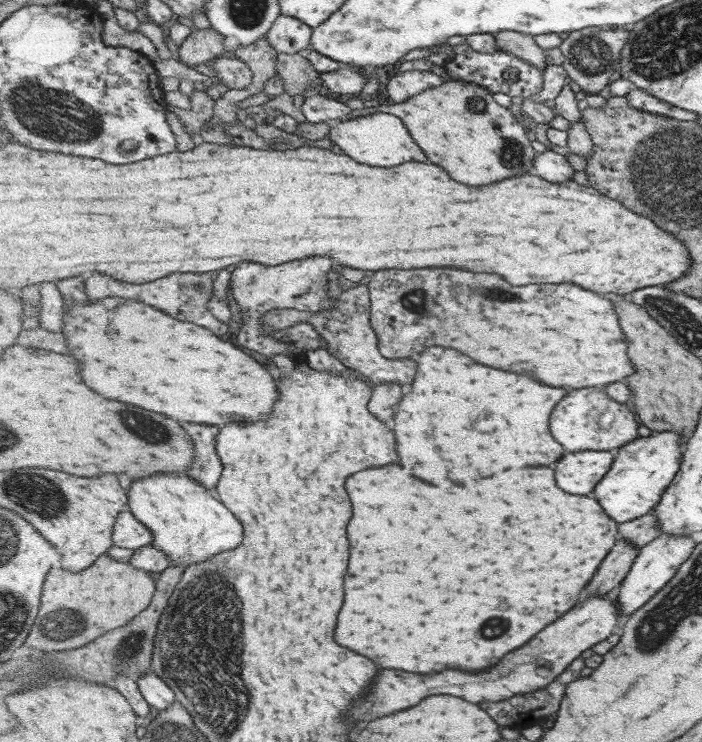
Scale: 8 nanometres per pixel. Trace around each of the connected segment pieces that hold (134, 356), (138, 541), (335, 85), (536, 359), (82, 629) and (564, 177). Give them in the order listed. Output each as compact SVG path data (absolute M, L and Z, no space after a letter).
M107 298L99 304L89 302L67 308L70 310L65 310L63 334L67 334L65 338L69 340L73 354L79 360L85 360L81 362L85 382L89 382L89 386L93 386L105 398L143 406L145 410L167 414L171 418L177 416L179 422L197 422L211 426L269 420L277 400L281 398L273 374L261 362L245 354L237 346L217 338L218 335L208 328L177 320L146 303L125 298Z
M130 510L118 516L114 530L114 546L136 551L149 546L155 540L154 534Z
M340 64L339 69L321 72L321 80L325 90L340 94L362 93L369 79L357 72L354 67Z
M423 268L377 270L367 288L371 300L369 320L379 336L383 356L389 359L411 358L429 346L443 344L447 348L457 348L487 366L515 370L517 374L531 374L533 378L547 382L547 386L571 386L573 389L604 388L611 382L626 382L627 376L635 373L635 364L627 358L625 334L619 326L611 300L575 284L531 284L517 288L495 274Z
M103 554L91 570L73 574L67 570L51 570L43 590L43 606L39 612L39 626L35 626L35 646L39 650L70 651L78 649L109 630L125 626L149 608L157 592L157 581L147 570L139 570L131 560L118 562Z
M552 150L539 153L534 162L534 173L549 182L569 182L573 180L573 166L568 157L557 154Z

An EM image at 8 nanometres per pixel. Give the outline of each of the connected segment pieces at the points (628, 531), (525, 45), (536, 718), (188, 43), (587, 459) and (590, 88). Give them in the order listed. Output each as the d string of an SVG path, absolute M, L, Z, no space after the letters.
M654 510L654 512L646 514L645 517L619 524L618 539L627 539L633 545L643 548L661 536L661 532L663 532L663 529L661 529L657 512Z
M501 30L495 35L499 50L507 50L513 56L525 60L525 63L531 66L537 66L541 70L547 68L547 58L543 53L543 48L537 46L532 34L517 30Z
M585 658L574 660L561 677L557 677L545 689L535 692L521 693L521 696L503 700L503 702L483 702L483 710L487 710L501 726L533 726L543 722L559 712L562 700L566 696L571 682L581 678L581 670L585 668Z
M213 28L194 29L180 46L180 58L189 66L205 69L208 63L226 54L224 40L224 37Z
M584 450L571 453L557 462L559 488L569 494L589 496L603 477L610 472L616 453L612 451Z
M591 26L569 34L559 46L564 61L562 66L567 76L572 79L586 94L605 94L611 76L619 70L621 51L631 37L631 30L628 27L619 27L614 30L605 30Z

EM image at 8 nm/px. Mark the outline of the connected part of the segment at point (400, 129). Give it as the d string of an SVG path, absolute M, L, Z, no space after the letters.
M376 112L341 121L331 128L328 138L334 144L334 149L345 152L357 162L369 166L391 168L391 166L399 166L403 162L428 160L428 156L413 138L406 123L394 114Z

